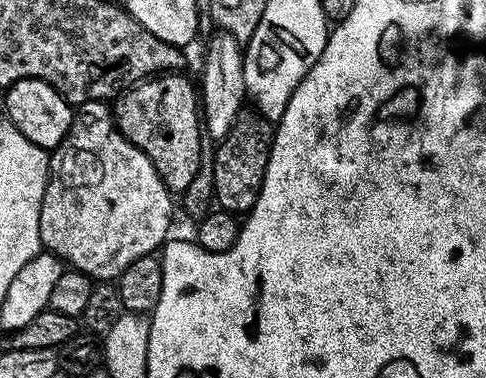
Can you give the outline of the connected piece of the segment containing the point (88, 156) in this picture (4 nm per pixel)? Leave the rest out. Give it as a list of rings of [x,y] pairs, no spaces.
[[[89,100],[77,105],[70,133],[59,142],[57,148],[49,153],[49,158],[48,179],[46,189],[42,195],[42,205],[40,206],[40,238],[42,239],[42,247],[45,251],[54,253],[59,260],[69,265],[73,271],[83,272],[85,276],[89,276],[91,279],[106,282],[121,276],[125,268],[132,266],[142,256],[157,253],[162,245],[166,243],[171,235],[170,215],[174,212],[174,204],[170,201],[172,193],[170,189],[164,186],[158,171],[154,169],[148,157],[132,142],[128,142],[128,138],[124,138],[124,134],[114,122],[114,113],[109,103],[100,100]]]

